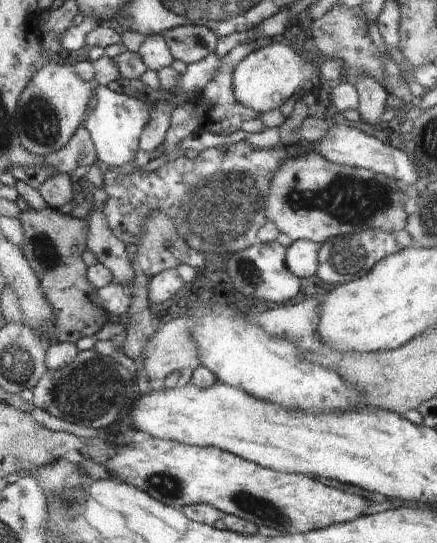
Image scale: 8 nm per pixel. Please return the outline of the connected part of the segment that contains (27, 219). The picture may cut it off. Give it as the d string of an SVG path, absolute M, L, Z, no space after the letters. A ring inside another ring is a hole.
M50 206L41 210L32 208L20 210L17 218L21 221L27 237L25 247L22 248L24 256L36 271L37 276L41 280L41 286L48 295L49 300L53 302L54 309L58 312L58 341L67 341L75 344L80 338L84 337L84 333L92 335L96 331L106 332L106 317L108 313L96 301L98 289L89 280L88 267L82 260L82 253L88 249L88 218L83 220L75 218L70 214L62 214L58 209Z

